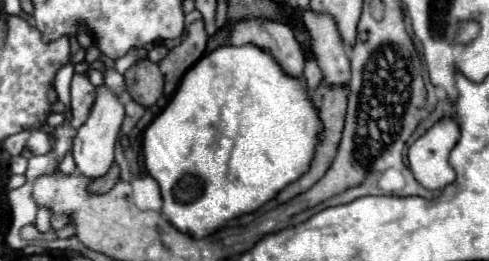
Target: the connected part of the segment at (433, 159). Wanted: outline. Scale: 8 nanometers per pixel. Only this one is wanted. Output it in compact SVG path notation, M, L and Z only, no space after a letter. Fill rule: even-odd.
M442 118L410 146L410 152L408 152L410 168L416 180L424 188L442 190L454 182L456 174L448 164L448 156L454 144L458 142L458 138L460 138L460 130L456 120Z

